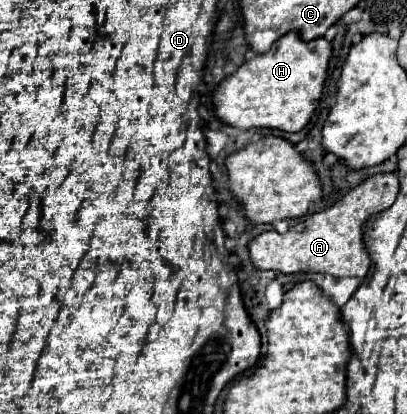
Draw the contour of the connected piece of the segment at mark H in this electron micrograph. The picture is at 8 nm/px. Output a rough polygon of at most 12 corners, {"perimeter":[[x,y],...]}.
{"perimeter":[[286,33],[214,91],[222,123],[296,133],[332,45]]}

